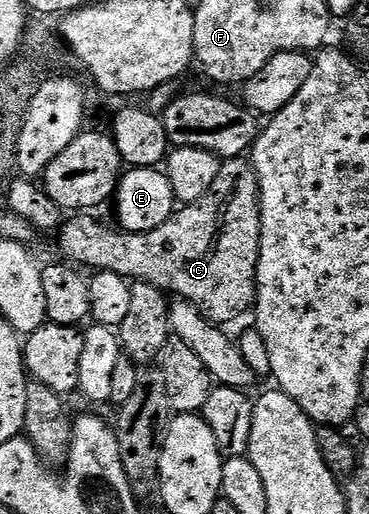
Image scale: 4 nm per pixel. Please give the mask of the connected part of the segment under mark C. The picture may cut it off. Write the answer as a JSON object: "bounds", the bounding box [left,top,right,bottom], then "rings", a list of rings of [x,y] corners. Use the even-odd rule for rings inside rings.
{"bounds":[59,156,261,323],"rings":[[[244,156],[230,157],[215,175],[215,183],[197,201],[182,204],[163,227],[150,233],[127,233],[120,228],[108,229],[93,215],[73,215],[62,224],[59,236],[64,253],[72,264],[89,271],[114,273],[126,279],[149,281],[162,291],[174,289],[178,298],[200,307],[214,323],[233,321],[240,313],[254,308],[257,300],[257,264],[261,250],[261,192],[252,160]]]}

